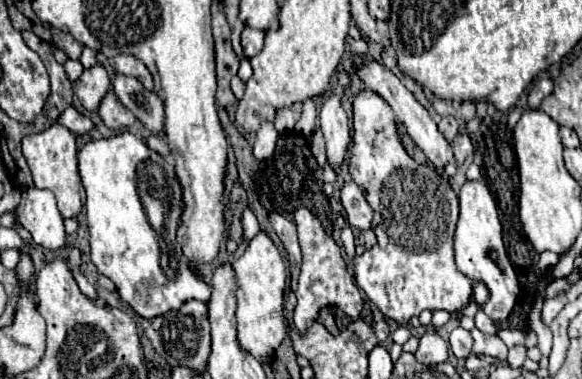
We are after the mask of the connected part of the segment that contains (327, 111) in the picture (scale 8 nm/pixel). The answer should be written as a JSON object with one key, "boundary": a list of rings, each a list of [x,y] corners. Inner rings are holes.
{"boundary":[[[338,72],[338,84],[320,110],[320,128],[326,140],[326,158],[334,168],[334,172],[340,170],[350,144],[350,126],[348,126],[346,112],[342,110],[340,104],[340,96],[348,86],[350,86],[350,74]]]}

